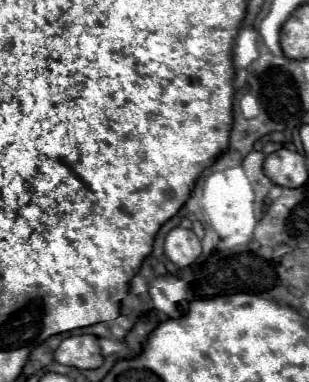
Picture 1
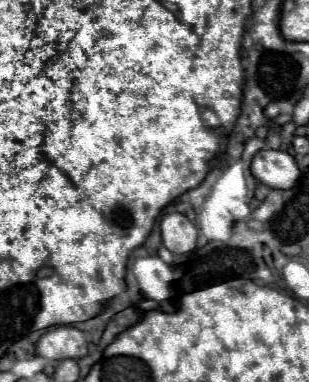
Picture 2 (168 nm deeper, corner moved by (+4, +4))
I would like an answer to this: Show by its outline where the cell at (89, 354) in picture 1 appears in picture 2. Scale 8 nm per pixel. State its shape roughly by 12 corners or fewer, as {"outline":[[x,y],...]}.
{"outline":[[56,326],[36,344],[48,360],[82,358],[84,334],[74,326]]}

